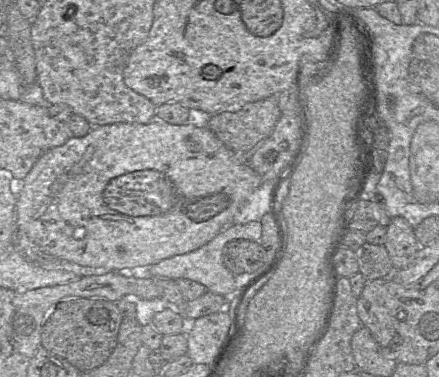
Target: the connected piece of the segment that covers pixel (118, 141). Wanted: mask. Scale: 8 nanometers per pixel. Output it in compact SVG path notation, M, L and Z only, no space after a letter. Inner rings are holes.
M153 119L149 123L114 123L95 126L83 137L72 136L63 145L42 154L23 180L16 201L19 233L46 258L105 268L109 272L136 272L136 270L149 269L165 259L190 253L206 245L224 229L233 226L235 215L262 183L261 177L244 160L244 157L239 157L229 150L208 127L200 128L192 124L172 125L158 119Z

